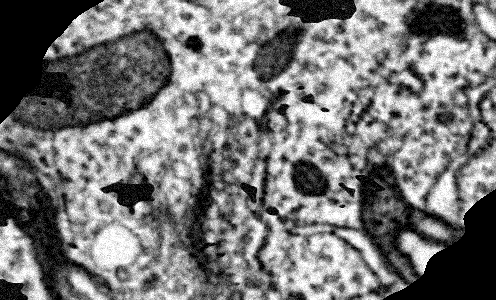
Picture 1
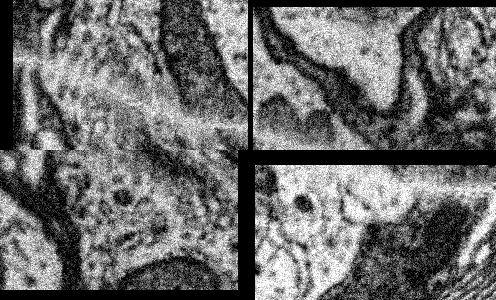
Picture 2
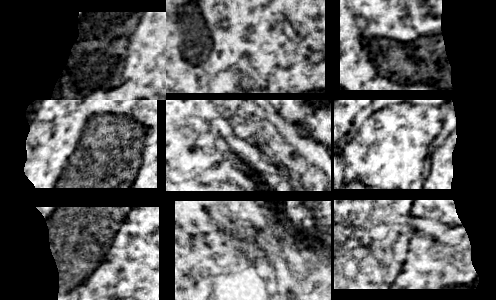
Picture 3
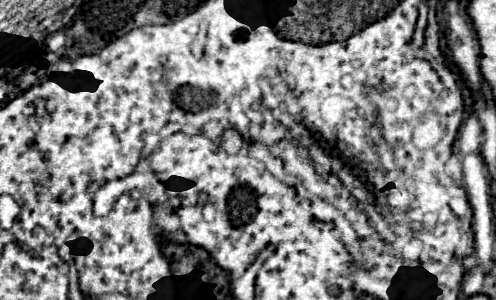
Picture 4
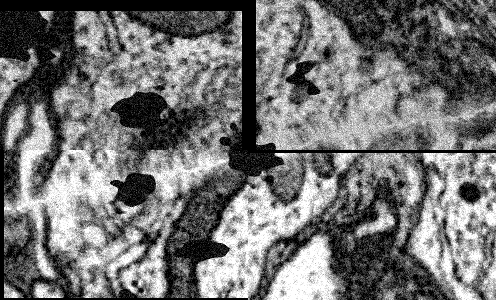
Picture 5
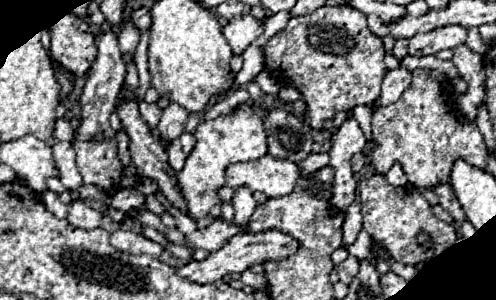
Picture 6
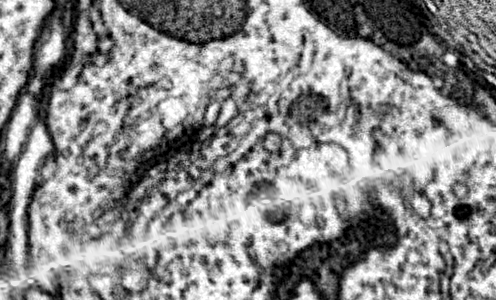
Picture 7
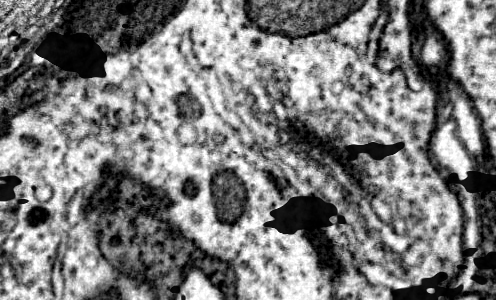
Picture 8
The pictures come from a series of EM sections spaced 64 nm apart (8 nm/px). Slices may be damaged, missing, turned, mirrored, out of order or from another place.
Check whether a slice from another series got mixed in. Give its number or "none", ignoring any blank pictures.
6

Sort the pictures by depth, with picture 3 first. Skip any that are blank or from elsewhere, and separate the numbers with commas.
3, 1, 4, 7, 8, 5, 2

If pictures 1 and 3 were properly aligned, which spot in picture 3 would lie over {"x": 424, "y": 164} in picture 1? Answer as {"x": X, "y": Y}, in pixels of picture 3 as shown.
{"x": 390, "y": 4}

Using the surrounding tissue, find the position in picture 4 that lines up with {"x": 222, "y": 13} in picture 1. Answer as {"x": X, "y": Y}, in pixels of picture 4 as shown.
{"x": 195, "y": 31}

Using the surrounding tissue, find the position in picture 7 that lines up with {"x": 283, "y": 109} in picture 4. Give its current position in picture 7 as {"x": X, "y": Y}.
{"x": 225, "y": 114}

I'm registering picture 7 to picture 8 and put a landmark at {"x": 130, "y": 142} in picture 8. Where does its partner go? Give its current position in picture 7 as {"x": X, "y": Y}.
{"x": 358, "y": 145}

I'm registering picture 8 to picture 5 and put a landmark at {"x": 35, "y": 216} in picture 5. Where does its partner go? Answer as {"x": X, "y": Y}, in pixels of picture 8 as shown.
{"x": 475, "y": 235}

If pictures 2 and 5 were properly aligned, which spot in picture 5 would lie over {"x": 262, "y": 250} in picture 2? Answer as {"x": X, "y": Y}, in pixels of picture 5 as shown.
{"x": 262, "y": 54}

